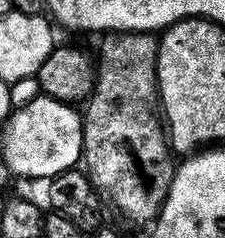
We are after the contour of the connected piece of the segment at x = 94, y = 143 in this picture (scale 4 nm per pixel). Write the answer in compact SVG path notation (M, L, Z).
M109 32L102 38L101 59L95 62L97 82L83 106L84 169L102 195L111 193L113 186L126 178L129 182L145 182L146 200L160 204L165 201L167 180L175 173L175 162L162 119L157 115L158 39L149 32Z

